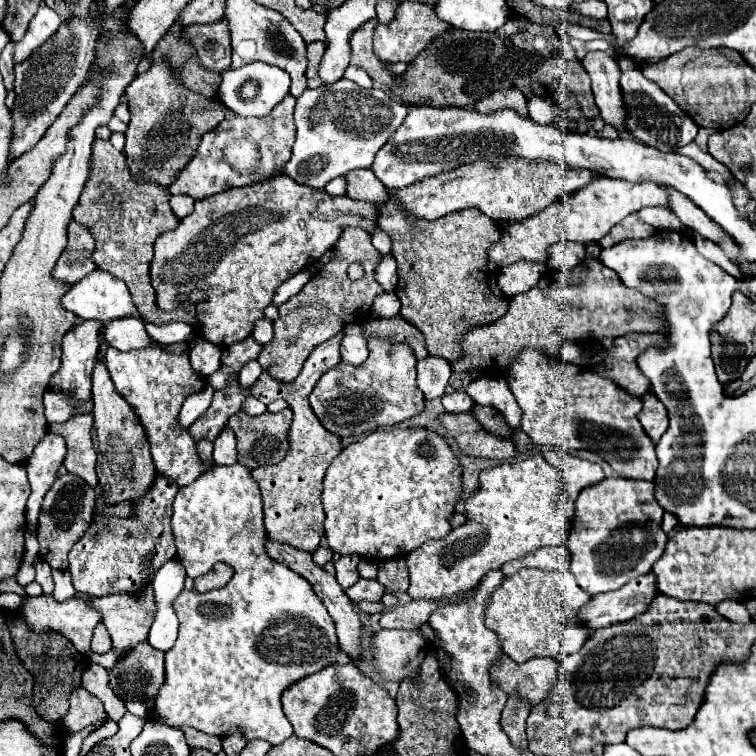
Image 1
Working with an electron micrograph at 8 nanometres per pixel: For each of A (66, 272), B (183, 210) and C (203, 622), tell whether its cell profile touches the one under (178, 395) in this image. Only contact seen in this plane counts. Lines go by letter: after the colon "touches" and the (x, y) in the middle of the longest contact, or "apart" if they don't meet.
A: apart
B: apart
C: touches (197, 478)

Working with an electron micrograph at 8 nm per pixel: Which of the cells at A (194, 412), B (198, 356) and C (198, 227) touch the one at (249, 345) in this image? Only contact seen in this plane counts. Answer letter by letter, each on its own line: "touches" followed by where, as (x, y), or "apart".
A: touches (211, 384)
B: touches (219, 366)
C: touches (237, 342)

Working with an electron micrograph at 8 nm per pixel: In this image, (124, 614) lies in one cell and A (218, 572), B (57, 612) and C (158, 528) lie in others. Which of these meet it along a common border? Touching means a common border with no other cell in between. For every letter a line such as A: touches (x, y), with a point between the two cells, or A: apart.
A: apart
B: touches (91, 605)
C: touches (114, 593)

